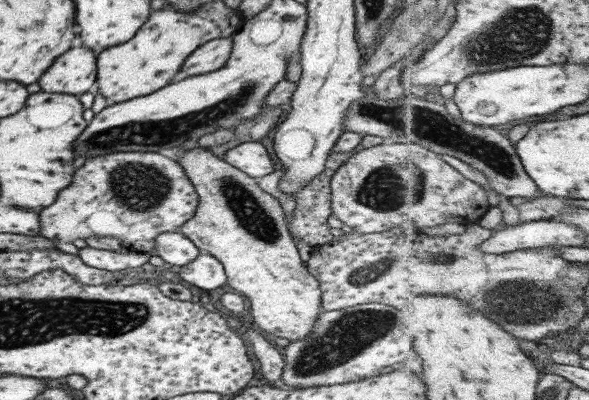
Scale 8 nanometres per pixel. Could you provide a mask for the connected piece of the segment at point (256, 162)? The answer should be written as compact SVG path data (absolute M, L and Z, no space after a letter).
M260 142L242 143L224 152L222 160L255 180L274 171L274 162Z

